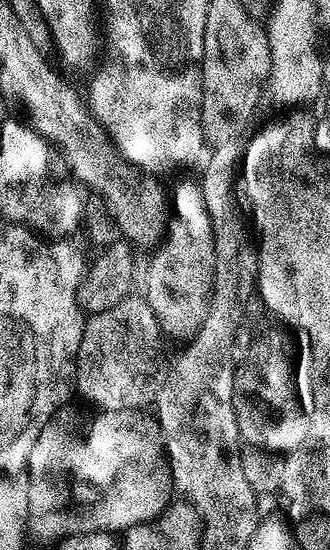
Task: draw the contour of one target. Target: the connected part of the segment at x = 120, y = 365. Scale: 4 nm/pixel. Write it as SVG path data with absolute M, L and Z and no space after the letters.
M136 297L123 298L114 308L106 308L106 312L98 312L85 321L76 357L74 390L86 401L93 402L93 407L144 410L155 403L160 391L166 337L148 299Z

